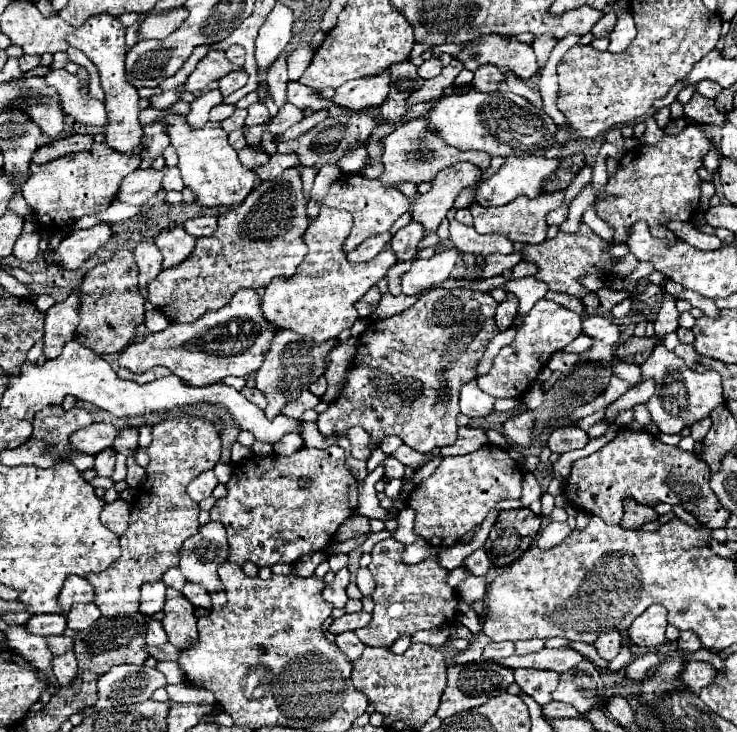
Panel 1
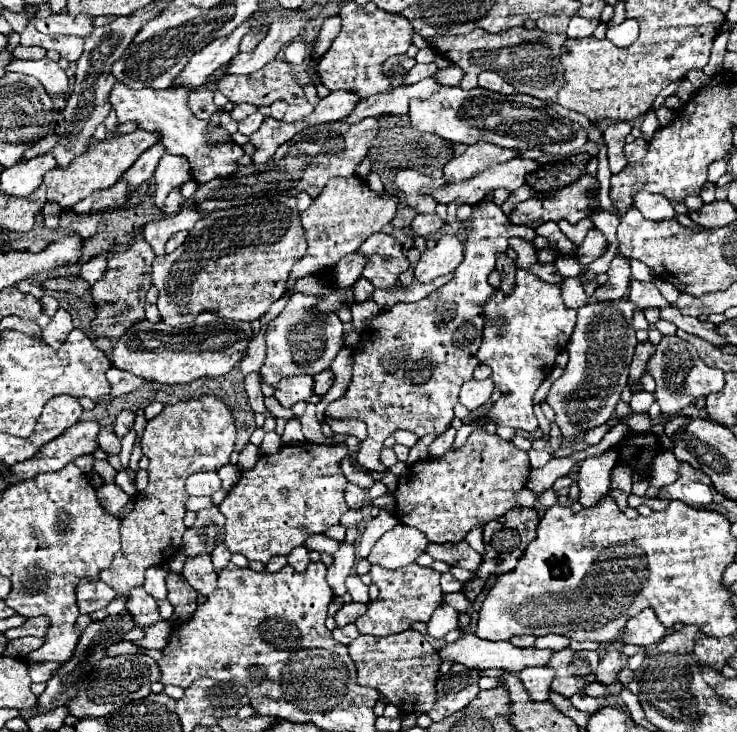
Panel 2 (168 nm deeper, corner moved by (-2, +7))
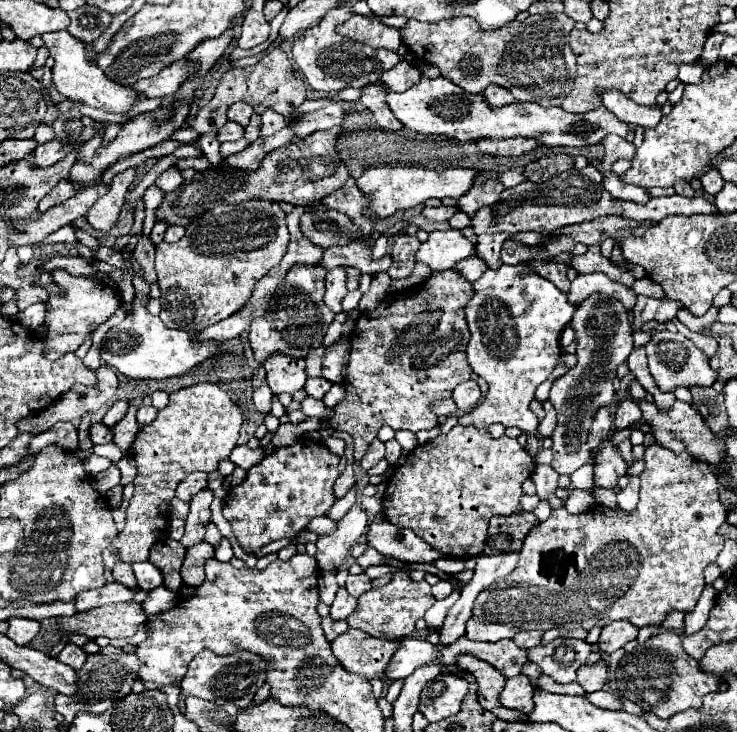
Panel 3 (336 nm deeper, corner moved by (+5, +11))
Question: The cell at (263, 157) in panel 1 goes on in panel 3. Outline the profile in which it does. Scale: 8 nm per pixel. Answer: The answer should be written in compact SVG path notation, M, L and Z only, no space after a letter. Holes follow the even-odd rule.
M252 114L250 124L246 126L246 134L244 134L244 138L252 144L258 136L260 136L260 114Z

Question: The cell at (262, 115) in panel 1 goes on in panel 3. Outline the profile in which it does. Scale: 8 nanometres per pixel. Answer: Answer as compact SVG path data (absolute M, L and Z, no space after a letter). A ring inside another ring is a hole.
M228 120L220 130L218 130L218 140L228 142L228 140L240 140L244 136L244 128L238 122Z

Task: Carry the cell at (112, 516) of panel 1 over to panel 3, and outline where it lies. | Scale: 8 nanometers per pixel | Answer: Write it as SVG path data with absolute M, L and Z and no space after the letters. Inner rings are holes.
M112 464L108 470L100 472L100 474L94 478L94 482L92 482L94 490L100 492L100 494L106 494L110 488L114 488L114 486L118 486L118 484L120 484L120 470L118 470L114 464Z

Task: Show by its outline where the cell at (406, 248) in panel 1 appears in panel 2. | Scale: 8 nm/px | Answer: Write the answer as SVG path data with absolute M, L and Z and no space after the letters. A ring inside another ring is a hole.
M417 214L411 228L415 232L415 236L423 236L427 238L433 232L439 232L443 228L445 220L441 220L437 214Z

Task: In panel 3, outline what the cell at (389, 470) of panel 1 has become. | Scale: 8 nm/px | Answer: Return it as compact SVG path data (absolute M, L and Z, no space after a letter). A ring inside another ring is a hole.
M378 438L370 444L370 448L368 448L368 452L364 454L364 458L360 460L360 466L364 468L364 470L370 470L372 466L376 466L380 460L384 458L384 442L380 442Z

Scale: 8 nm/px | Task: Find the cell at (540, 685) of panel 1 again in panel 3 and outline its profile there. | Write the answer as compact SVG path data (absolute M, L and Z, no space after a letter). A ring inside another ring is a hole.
M518 674L508 678L506 688L500 694L500 700L508 708L516 708L524 714L530 714L534 708L532 696L534 696L534 688L530 684L530 678L526 674Z

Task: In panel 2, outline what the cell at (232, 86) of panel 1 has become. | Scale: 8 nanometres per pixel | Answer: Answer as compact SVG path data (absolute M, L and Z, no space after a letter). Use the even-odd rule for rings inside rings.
M271 60L269 64L265 64L265 68L253 72L249 76L225 74L217 86L219 86L219 92L223 96L227 96L227 100L231 100L233 104L249 102L249 104L255 104L257 108L261 108L261 106L271 106L275 100L285 100L287 104L305 102L305 92L303 92L303 86L297 82L297 74L295 74L293 66L283 60Z

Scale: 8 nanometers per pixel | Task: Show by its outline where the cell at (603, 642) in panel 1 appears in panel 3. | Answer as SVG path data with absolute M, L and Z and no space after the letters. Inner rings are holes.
M598 660L596 664L584 664L580 670L578 670L578 682L580 686L586 690L586 692L596 692L596 690L602 690L604 684L606 684L606 662L604 660Z

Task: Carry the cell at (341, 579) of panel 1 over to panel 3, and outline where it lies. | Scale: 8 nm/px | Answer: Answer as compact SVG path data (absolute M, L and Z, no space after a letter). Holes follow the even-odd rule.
M352 506L348 514L338 522L338 528L332 534L318 538L316 542L318 568L322 572L342 568L352 546L358 544L358 540L364 536L366 526L368 526L366 512L360 506Z

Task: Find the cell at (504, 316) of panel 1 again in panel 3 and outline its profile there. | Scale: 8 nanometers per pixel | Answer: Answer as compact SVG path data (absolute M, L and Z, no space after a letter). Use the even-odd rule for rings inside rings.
M586 166L582 170L572 168L568 172L562 172L562 176L558 178L550 178L550 182L542 182L542 184L534 184L534 182L522 182L516 188L504 190L500 200L488 208L480 208L480 212L476 212L474 218L468 218L464 212L456 212L450 218L450 226L460 230L464 226L472 226L478 242L476 242L476 254L488 264L488 268L500 268L502 260L500 260L500 248L502 242L510 236L510 234L535 231L535 232L554 232L560 226L568 226L568 224L580 224L580 222L590 222L594 218L600 216L608 216L608 214L618 214L636 222L644 222L644 220L662 220L664 216L672 216L672 214L714 214L716 206L702 198L684 198L684 196L664 196L664 198L652 198L648 204L632 204L632 202L624 202L624 200L616 200L612 198L608 192L604 192L602 186L602 176L600 172L596 172L594 166Z

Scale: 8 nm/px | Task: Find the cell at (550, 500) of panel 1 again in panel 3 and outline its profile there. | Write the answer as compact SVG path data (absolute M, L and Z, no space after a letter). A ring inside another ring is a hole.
M602 294L588 296L582 304L576 306L570 326L576 334L578 362L564 376L556 378L550 388L550 402L558 412L558 424L552 434L554 440L552 468L558 474L568 474L568 476L588 462L590 458L590 448L586 444L588 428L592 426L596 410L600 406L612 404L614 400L612 380L616 376L616 368L628 360L634 348L628 312L620 300L606 298Z

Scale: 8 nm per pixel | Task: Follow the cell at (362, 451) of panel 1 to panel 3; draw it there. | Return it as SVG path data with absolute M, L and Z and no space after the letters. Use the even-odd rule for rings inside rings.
M306 396L304 400L302 400L302 412L306 414L306 416L318 416L318 418L322 418L322 420L332 420L332 416L334 416L334 410L332 408L328 408L322 400L316 400L316 398L310 398L310 396Z

